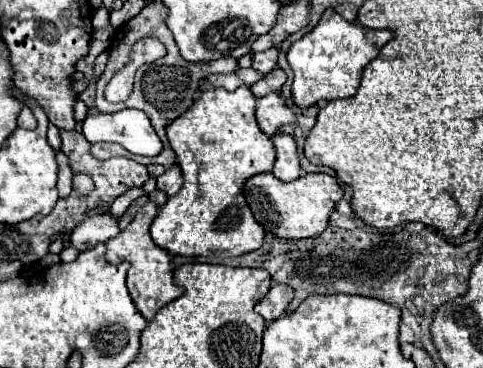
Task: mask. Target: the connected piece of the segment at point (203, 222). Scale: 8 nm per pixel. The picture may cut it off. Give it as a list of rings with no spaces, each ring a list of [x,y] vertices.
[[[238,87],[232,93],[226,89],[208,89],[202,93],[198,101],[192,103],[192,107],[186,113],[182,113],[180,117],[176,117],[176,121],[168,125],[166,135],[176,153],[176,161],[182,169],[184,185],[176,195],[168,197],[166,205],[160,207],[156,219],[150,225],[152,241],[158,247],[174,255],[186,255],[186,257],[198,257],[198,255],[236,257],[254,251],[262,245],[264,229],[248,209],[242,195],[242,185],[248,177],[256,173],[272,171],[276,157],[272,139],[260,131],[254,119],[254,107],[256,107],[256,97],[252,95],[250,87]]]

